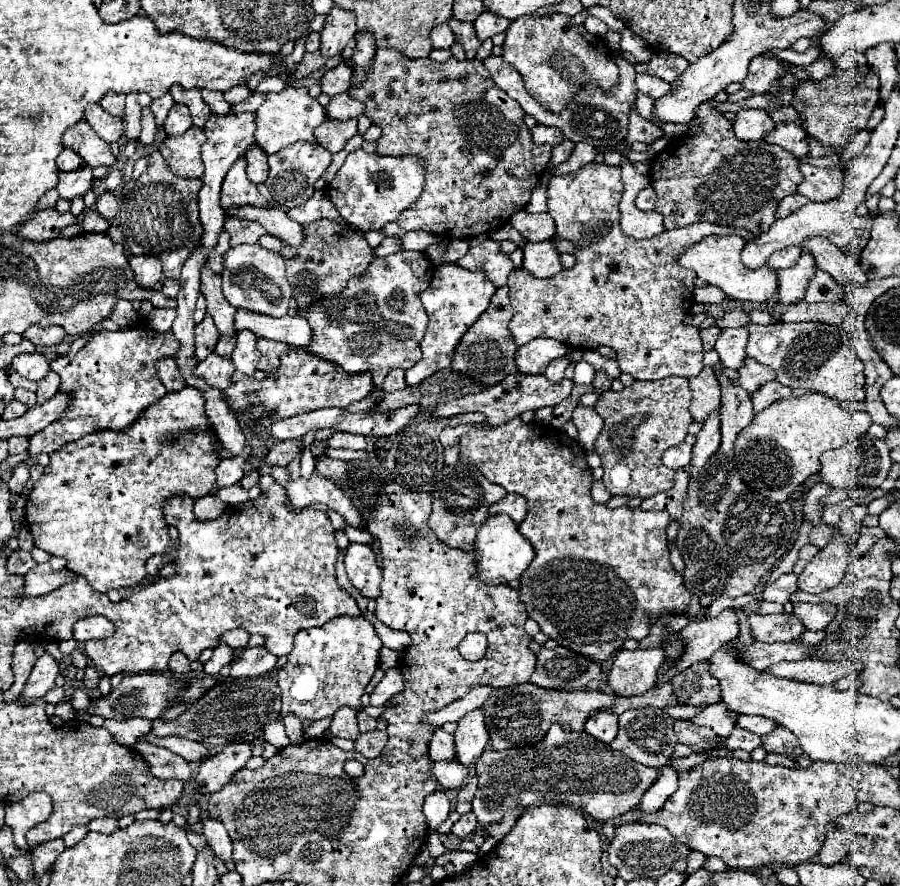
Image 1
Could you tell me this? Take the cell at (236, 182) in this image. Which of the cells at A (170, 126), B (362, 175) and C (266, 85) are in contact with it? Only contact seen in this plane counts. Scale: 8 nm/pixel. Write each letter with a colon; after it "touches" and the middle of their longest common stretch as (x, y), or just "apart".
A: apart
B: apart
C: apart

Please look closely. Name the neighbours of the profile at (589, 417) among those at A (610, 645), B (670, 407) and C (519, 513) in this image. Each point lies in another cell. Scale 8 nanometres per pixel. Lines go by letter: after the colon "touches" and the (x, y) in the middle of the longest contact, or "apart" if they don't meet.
A: touches (580, 445)
B: touches (602, 426)
C: apart

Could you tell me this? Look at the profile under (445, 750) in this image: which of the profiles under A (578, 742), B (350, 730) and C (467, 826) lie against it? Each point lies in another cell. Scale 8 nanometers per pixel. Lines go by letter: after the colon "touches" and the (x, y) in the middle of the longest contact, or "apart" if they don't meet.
A: apart
B: apart
C: apart

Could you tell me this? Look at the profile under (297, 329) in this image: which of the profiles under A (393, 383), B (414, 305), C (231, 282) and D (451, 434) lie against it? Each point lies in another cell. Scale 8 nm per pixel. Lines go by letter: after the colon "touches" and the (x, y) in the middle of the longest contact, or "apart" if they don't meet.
A: apart
B: touches (310, 327)
C: touches (261, 313)
D: apart

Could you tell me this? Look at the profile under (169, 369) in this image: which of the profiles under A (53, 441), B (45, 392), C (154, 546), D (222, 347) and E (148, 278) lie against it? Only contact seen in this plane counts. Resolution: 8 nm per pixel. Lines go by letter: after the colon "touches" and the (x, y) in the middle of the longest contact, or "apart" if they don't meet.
A: touches (159, 375)
B: apart
C: touches (178, 390)
D: apart
E: apart

